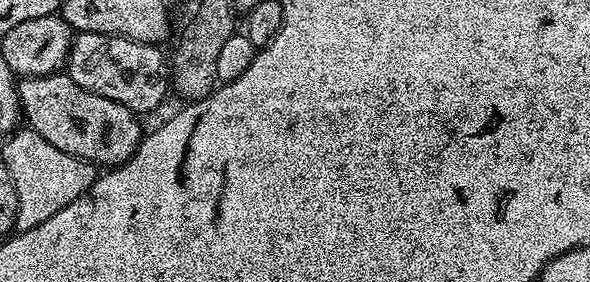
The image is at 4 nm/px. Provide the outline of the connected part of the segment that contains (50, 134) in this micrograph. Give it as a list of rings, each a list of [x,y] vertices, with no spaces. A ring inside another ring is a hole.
[[[67,72],[23,78],[17,84],[16,94],[27,128],[36,131],[58,151],[80,157],[96,167],[115,167],[129,161],[140,146],[141,118],[131,109],[122,107],[122,103],[114,103],[114,99],[106,99],[102,95],[94,95],[94,91],[86,91],[86,87],[78,87]]]

